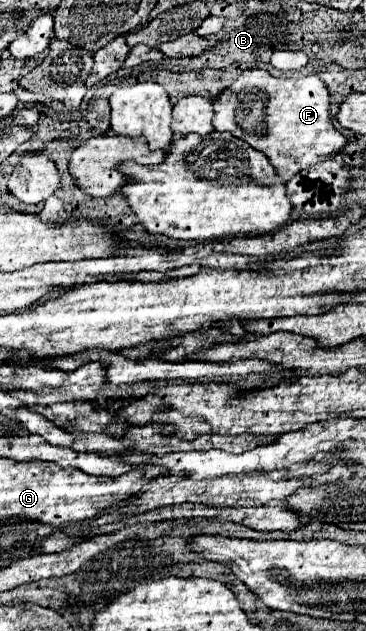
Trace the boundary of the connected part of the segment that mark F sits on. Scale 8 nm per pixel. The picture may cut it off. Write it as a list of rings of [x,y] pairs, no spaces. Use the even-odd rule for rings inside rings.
[[[245,69],[239,75],[239,79],[215,99],[213,127],[215,131],[229,131],[233,137],[243,139],[253,149],[265,153],[271,165],[275,167],[275,173],[281,179],[289,181],[293,175],[315,165],[319,159],[335,157],[347,143],[347,139],[335,129],[329,117],[329,99],[331,99],[329,91],[317,75],[309,75],[301,79],[277,79],[263,69]]]

